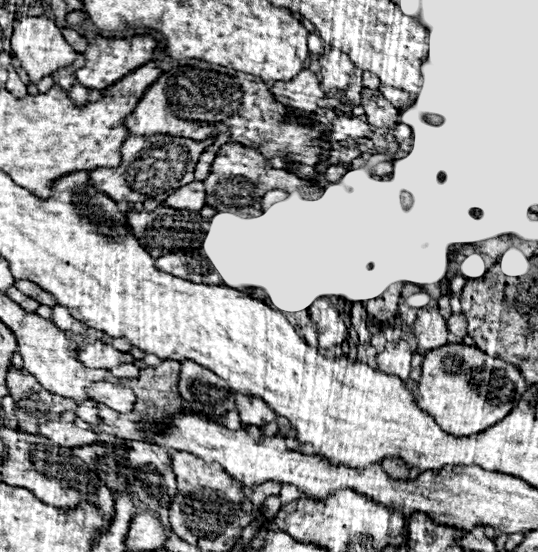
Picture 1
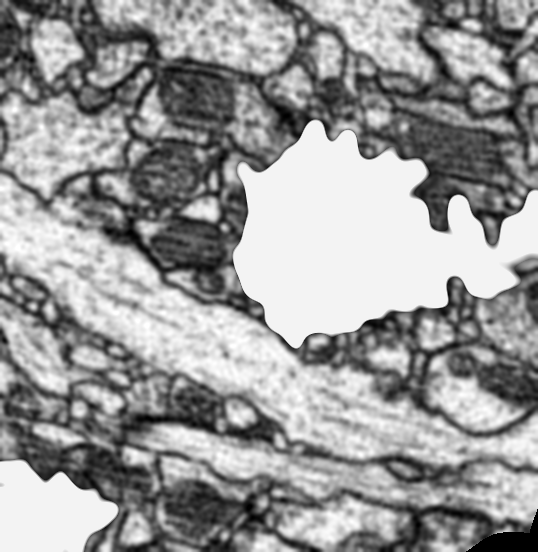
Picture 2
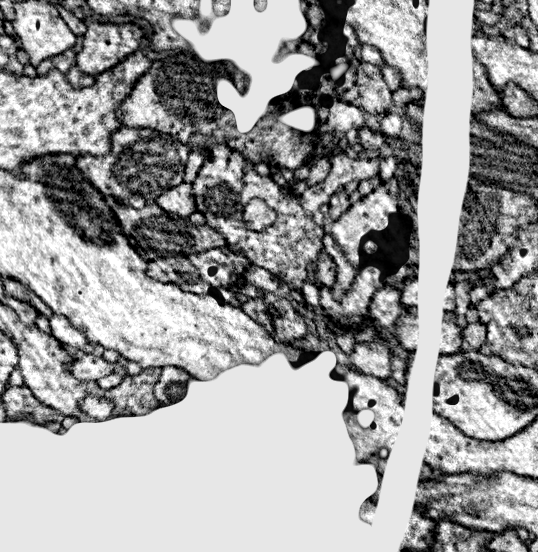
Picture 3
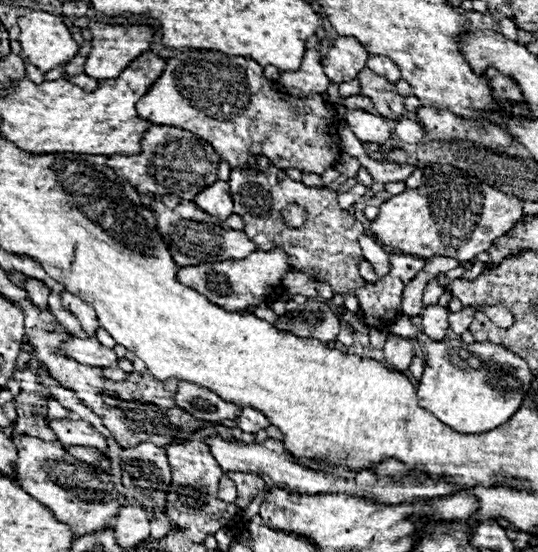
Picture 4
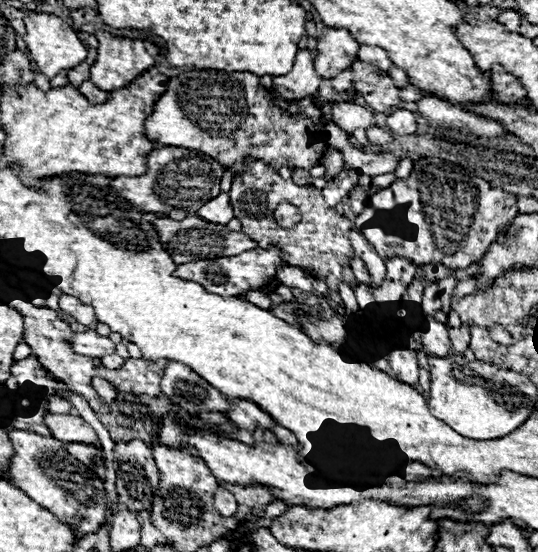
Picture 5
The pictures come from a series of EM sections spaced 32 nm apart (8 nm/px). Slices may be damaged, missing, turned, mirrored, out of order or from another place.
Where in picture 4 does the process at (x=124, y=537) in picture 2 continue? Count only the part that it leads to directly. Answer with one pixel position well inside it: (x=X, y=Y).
(x=132, y=524)

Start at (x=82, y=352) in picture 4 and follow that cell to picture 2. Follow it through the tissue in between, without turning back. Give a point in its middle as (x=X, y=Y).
(x=84, y=355)

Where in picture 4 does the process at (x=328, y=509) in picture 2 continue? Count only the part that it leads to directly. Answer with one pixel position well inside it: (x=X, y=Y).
(x=347, y=532)

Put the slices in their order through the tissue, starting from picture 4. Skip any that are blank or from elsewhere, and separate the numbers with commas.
4, 5, 3, 1, 2

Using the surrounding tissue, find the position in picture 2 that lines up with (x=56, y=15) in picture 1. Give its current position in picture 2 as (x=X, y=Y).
(x=72, y=16)

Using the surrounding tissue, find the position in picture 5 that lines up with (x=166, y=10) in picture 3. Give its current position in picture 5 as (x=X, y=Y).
(x=179, y=27)

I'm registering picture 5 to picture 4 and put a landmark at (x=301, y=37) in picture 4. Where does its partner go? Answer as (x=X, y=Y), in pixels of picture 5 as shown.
(x=294, y=39)

